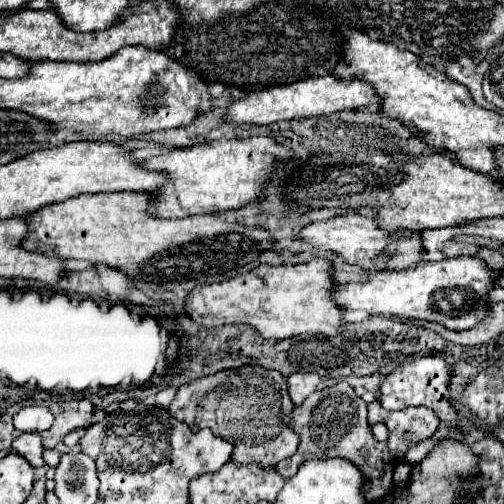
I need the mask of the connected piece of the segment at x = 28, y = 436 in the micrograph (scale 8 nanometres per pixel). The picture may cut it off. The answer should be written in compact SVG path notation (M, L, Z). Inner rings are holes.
M22 433L18 439L14 439L10 451L24 455L32 463L32 467L44 467L46 465L44 457L42 457L44 445L42 445L42 437L38 433Z

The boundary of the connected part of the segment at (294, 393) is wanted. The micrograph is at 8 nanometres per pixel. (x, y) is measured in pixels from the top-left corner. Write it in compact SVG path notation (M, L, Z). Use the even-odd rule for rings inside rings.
M294 373L288 377L288 393L294 403L294 407L300 407L304 399L316 391L316 385L320 383L316 373Z

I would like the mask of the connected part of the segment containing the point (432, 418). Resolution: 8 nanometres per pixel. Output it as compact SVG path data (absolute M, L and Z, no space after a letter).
M408 407L398 411L368 409L368 423L386 423L390 429L390 453L402 457L412 441L430 437L438 427L438 417L426 407Z

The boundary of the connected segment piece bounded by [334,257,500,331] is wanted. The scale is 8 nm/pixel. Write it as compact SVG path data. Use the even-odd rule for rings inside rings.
M454 257L444 259L440 263L422 263L416 269L406 271L380 271L372 273L366 283L344 283L336 289L336 301L344 309L364 309L370 315L396 315L402 319L428 319L438 321L454 331L464 331L474 327L478 321L484 319L482 313L474 313L470 319L462 315L446 315L444 311L436 309L434 295L442 289L470 289L472 293L486 297L494 287L500 271L494 271L484 265L480 257Z

